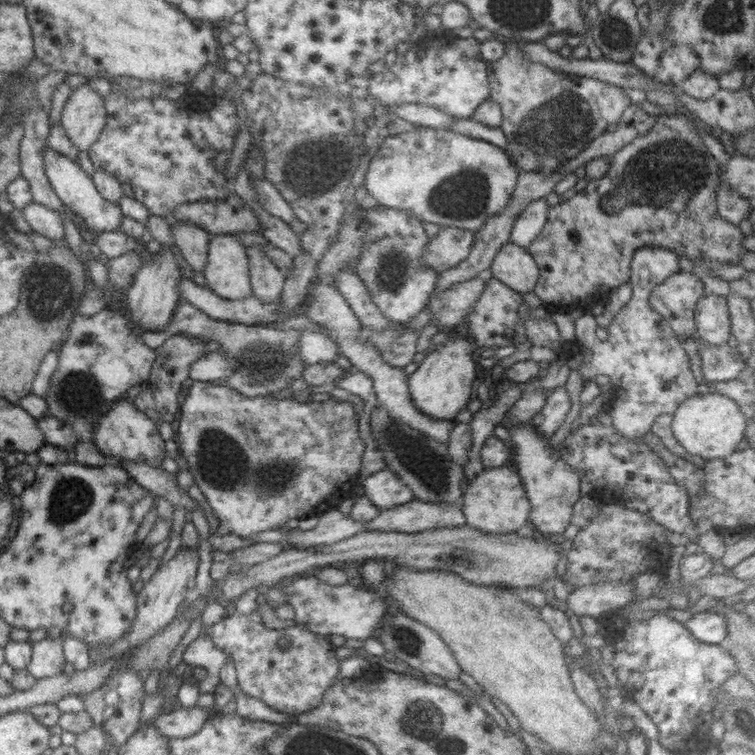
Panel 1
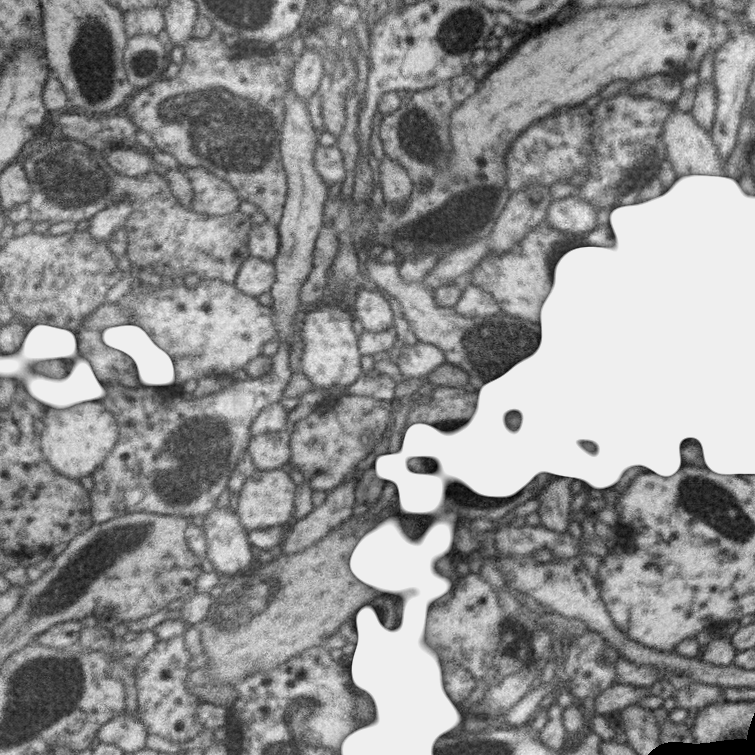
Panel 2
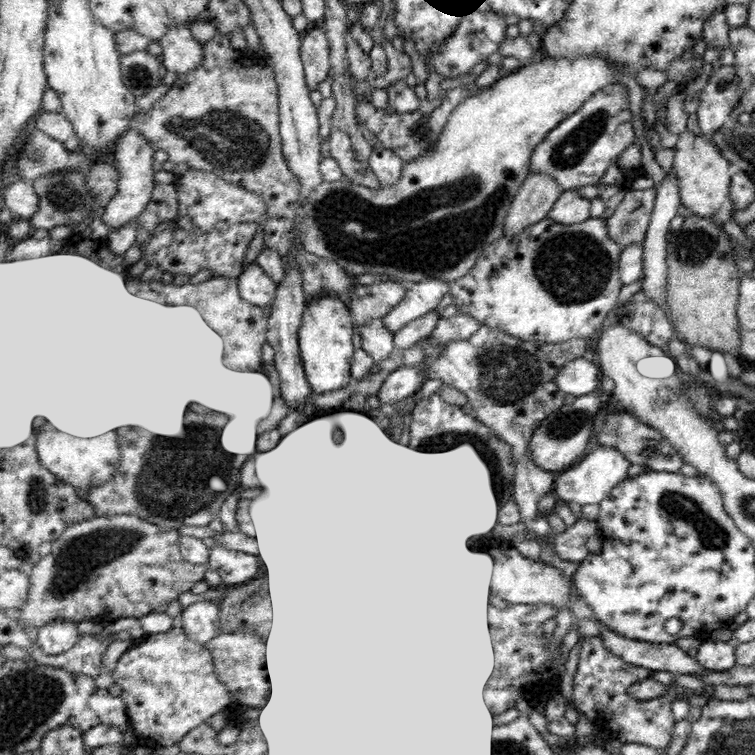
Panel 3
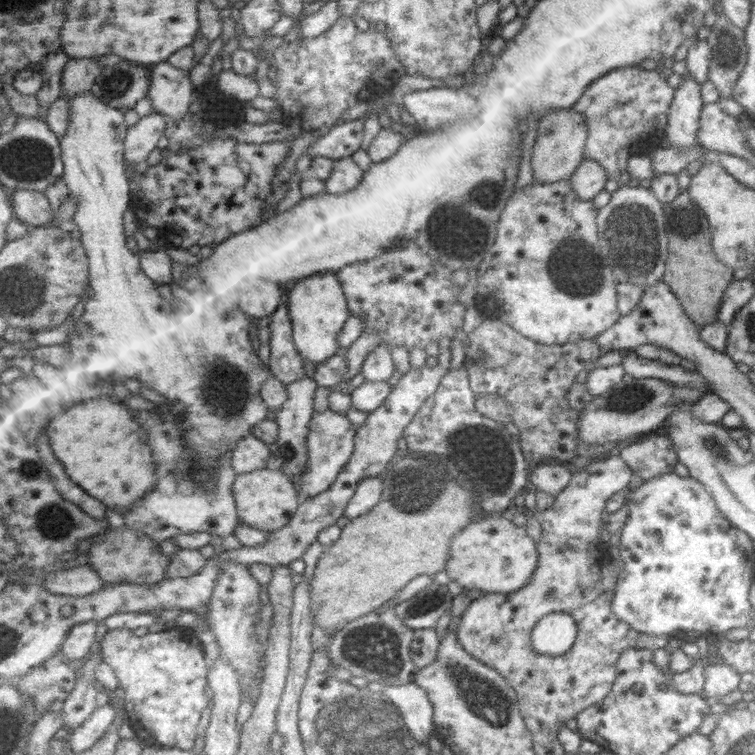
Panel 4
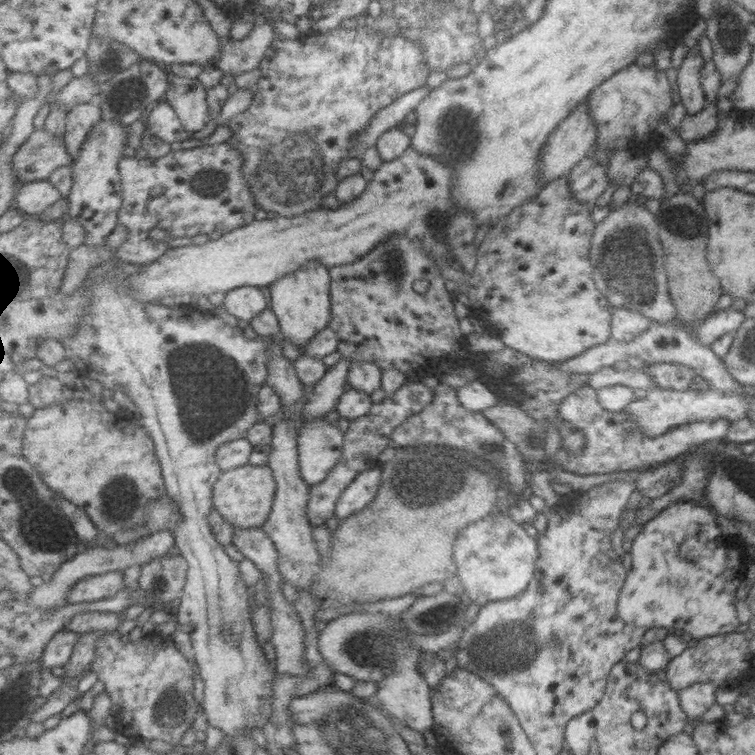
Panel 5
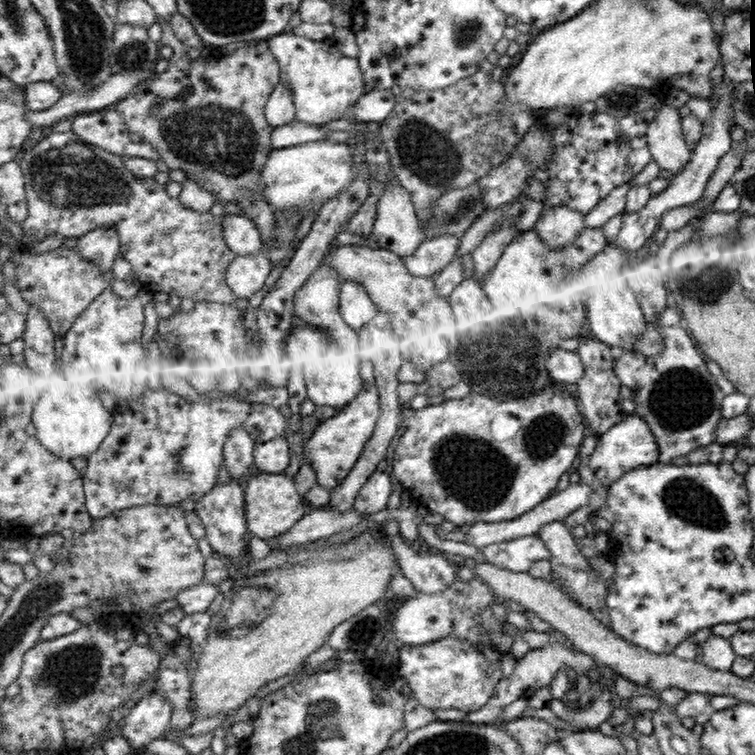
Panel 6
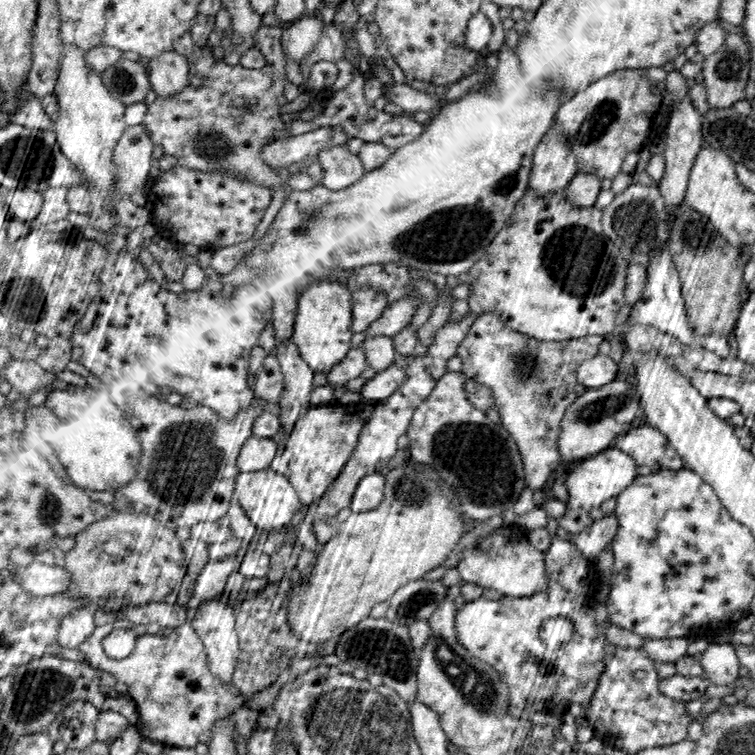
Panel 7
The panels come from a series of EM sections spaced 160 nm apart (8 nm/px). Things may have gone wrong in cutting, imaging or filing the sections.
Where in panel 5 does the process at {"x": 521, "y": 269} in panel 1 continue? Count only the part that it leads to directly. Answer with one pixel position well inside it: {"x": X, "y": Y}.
{"x": 246, "y": 303}

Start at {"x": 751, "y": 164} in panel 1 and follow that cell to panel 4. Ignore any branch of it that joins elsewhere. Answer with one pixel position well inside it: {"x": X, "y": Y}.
{"x": 34, "y": 209}

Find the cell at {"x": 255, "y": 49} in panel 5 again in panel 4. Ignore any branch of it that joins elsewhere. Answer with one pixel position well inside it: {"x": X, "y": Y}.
{"x": 262, "y": 13}

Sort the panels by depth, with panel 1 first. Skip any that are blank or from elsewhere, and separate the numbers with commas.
1, 6, 2, 3, 7, 4, 5

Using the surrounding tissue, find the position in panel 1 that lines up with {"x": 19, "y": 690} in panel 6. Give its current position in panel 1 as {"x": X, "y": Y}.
{"x": 727, "y": 691}

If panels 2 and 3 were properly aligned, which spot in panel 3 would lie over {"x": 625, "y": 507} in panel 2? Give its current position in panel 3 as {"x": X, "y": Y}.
{"x": 601, "y": 512}

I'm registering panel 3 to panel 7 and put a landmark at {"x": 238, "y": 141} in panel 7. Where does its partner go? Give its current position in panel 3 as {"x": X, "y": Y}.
{"x": 257, "y": 138}

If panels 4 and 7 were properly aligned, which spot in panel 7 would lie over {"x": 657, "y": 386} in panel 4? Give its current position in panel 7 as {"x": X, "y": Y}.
{"x": 658, "y": 385}

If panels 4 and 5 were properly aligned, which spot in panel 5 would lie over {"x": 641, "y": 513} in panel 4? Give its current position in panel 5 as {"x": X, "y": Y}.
{"x": 649, "y": 523}

